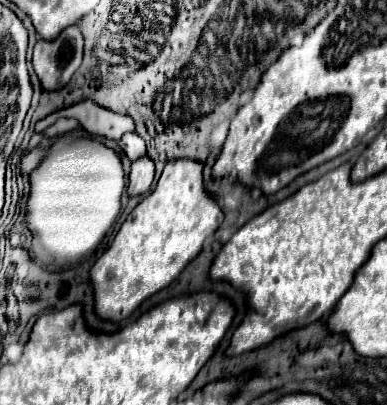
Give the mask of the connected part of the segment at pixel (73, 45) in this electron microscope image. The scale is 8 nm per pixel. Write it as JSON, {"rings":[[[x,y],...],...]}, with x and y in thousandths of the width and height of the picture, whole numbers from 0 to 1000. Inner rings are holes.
{"rings":[[[178,64],[137,104],[96,99],[85,123],[85,173],[111,222],[152,222],[173,212],[209,158],[214,89],[204,64]]]}

